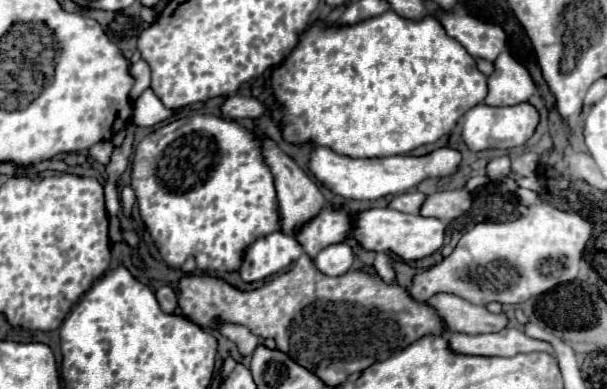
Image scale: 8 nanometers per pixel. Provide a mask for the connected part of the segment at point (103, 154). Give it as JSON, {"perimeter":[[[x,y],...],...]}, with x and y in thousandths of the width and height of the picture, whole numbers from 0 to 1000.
{"perimeter":[[[168,362],[165,373],[148,378],[148,398],[152,398],[155,409],[161,409],[168,424],[175,424],[175,419],[178,419],[181,393],[185,393],[185,368],[181,368],[181,362]]]}

